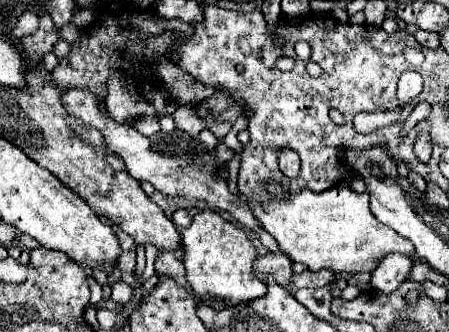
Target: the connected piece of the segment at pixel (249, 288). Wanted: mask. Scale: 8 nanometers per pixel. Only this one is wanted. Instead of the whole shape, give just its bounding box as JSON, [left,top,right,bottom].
[181,210,267,306]

